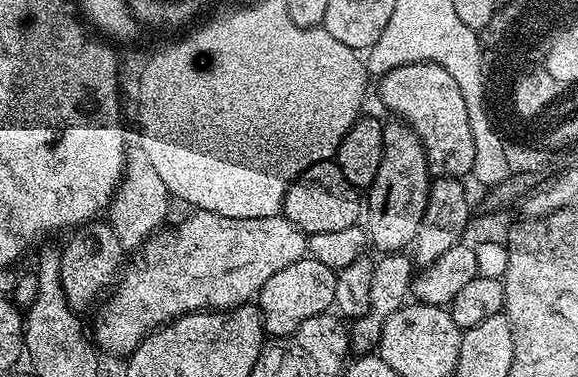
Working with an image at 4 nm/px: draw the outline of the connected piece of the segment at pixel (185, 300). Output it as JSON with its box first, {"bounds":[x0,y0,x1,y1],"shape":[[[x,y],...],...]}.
{"bounds":[93,210,307,356],"shape":[[[195,210],[184,222],[177,223],[172,230],[167,229],[160,229],[143,242],[141,248],[145,252],[136,260],[135,270],[124,269],[110,293],[98,303],[94,311],[93,342],[104,355],[129,356],[154,330],[186,314],[226,312],[248,305],[258,295],[265,280],[281,272],[281,268],[289,268],[289,264],[301,260],[307,252],[307,235],[279,214],[241,220]]]}

